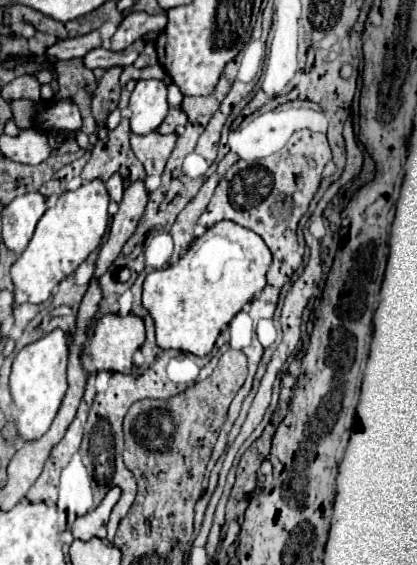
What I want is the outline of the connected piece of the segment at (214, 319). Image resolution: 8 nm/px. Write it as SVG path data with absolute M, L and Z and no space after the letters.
M230 220L208 228L174 266L150 272L144 280L142 306L156 324L156 344L164 350L174 348L194 356L208 356L222 326L266 286L270 262L272 254L256 232Z

